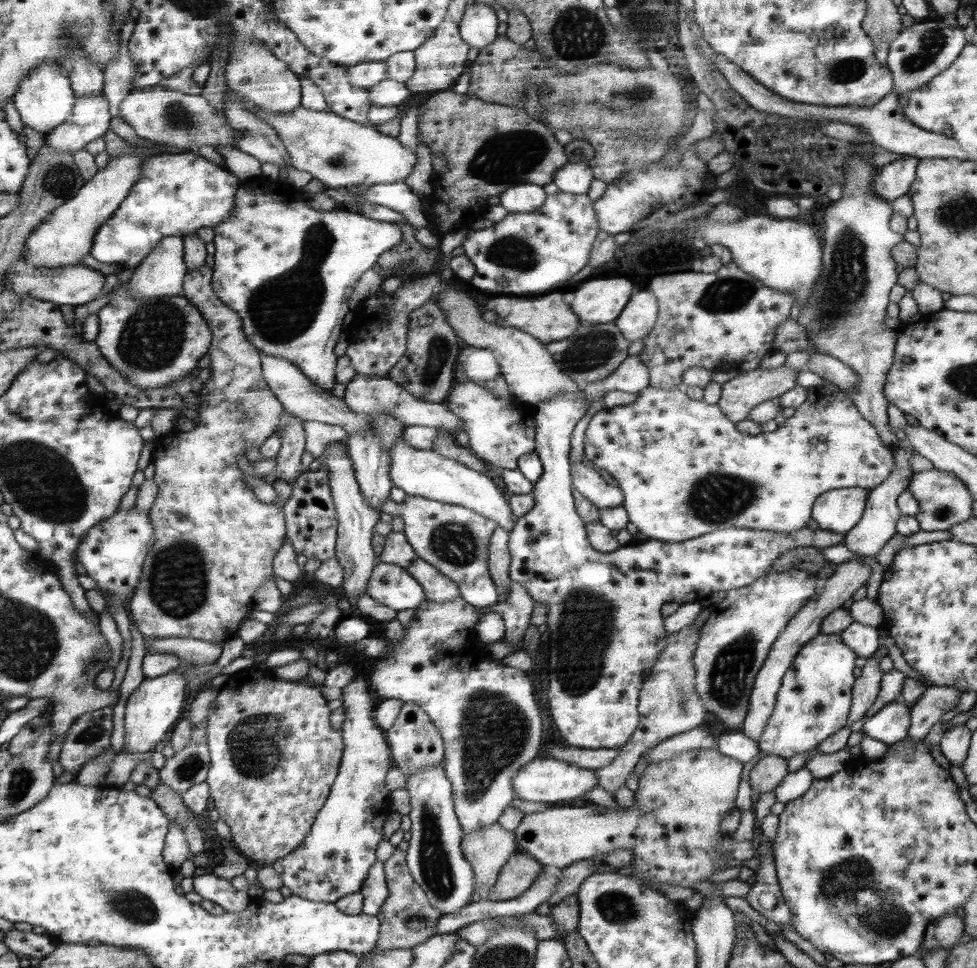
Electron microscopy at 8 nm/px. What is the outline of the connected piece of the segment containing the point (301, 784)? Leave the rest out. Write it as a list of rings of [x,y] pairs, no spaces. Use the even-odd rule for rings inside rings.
[[[254,666],[247,670],[240,670],[238,673],[228,676],[228,680],[218,688],[213,699],[214,710],[207,716],[205,725],[205,742],[209,752],[209,770],[205,778],[208,787],[209,797],[213,800],[214,809],[219,813],[219,819],[225,822],[229,828],[229,834],[233,844],[239,848],[243,857],[255,860],[259,864],[271,865],[279,857],[285,857],[293,849],[297,849],[302,841],[309,836],[311,826],[314,825],[315,818],[318,817],[319,810],[325,804],[329,786],[332,786],[333,778],[337,774],[337,766],[342,762],[342,734],[337,734],[329,726],[329,708],[327,702],[321,698],[321,693],[315,687],[302,685],[301,683],[286,681],[276,677],[271,670],[262,666]]]

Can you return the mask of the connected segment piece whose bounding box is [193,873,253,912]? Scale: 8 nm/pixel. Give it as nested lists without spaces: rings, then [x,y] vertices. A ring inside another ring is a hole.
[[[213,873],[193,877],[193,889],[201,899],[217,904],[227,912],[243,910],[253,900],[246,892],[234,890],[228,880],[219,878]]]

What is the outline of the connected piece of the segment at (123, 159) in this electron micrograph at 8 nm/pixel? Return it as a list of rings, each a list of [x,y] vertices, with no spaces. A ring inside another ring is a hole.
[[[135,149],[129,155],[120,154],[119,157],[111,157],[106,167],[101,169],[91,182],[87,182],[71,200],[56,208],[27,239],[25,259],[29,265],[35,269],[61,269],[65,266],[81,265],[81,260],[87,254],[92,254],[94,238],[98,230],[117,212],[119,205],[128,197],[131,186],[138,179],[140,162],[145,157],[137,157]]]

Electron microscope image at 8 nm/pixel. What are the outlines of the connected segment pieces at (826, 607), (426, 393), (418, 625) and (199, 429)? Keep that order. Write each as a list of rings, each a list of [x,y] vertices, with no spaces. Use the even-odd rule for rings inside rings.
[[[848,559],[835,565],[833,573],[825,580],[819,582],[819,586],[814,590],[814,596],[786,622],[785,628],[778,634],[777,640],[770,646],[770,652],[767,653],[766,660],[759,667],[758,674],[754,678],[753,689],[750,692],[749,708],[746,712],[746,718],[742,722],[743,736],[758,742],[762,736],[763,729],[767,724],[768,718],[772,715],[776,701],[776,692],[780,687],[780,682],[784,672],[791,666],[793,657],[797,651],[816,634],[820,633],[820,622],[827,614],[845,607],[851,596],[857,588],[865,585],[867,578],[871,573],[869,565],[861,560]]]
[[[425,300],[423,306],[411,310],[407,322],[407,350],[388,370],[386,376],[413,398],[429,403],[442,403],[455,383],[454,369],[461,349],[458,336],[451,330],[442,310],[439,310],[433,300]]]
[[[461,596],[451,602],[431,602],[424,600],[417,606],[413,619],[405,626],[405,636],[399,642],[385,640],[389,653],[377,658],[371,665],[370,685],[374,695],[401,702],[417,703],[430,717],[441,732],[445,743],[442,769],[451,784],[451,799],[461,833],[467,835],[493,825],[507,805],[515,798],[513,778],[521,766],[529,764],[541,752],[540,706],[533,696],[533,684],[524,671],[504,666],[499,660],[481,658],[475,660],[455,660],[465,656],[463,650],[467,642],[477,639],[474,630],[478,616],[483,612],[467,604]]]
[[[206,263],[199,269],[187,270],[186,277],[182,281],[182,293],[189,303],[193,304],[195,308],[202,314],[202,318],[206,320],[207,326],[211,331],[210,349],[207,350],[207,355],[210,356],[210,377],[205,383],[205,386],[200,390],[198,422],[195,420],[194,429],[191,431],[180,431],[173,429],[169,437],[164,437],[156,440],[156,446],[152,454],[151,462],[154,465],[154,473],[152,481],[157,485],[158,491],[156,497],[153,499],[152,505],[148,510],[150,514],[152,525],[155,530],[154,543],[151,545],[150,553],[147,554],[146,560],[142,565],[142,576],[138,582],[138,586],[134,589],[133,595],[127,606],[129,613],[129,620],[132,620],[135,628],[139,631],[141,636],[156,636],[156,638],[194,638],[211,642],[213,644],[223,643],[228,636],[235,634],[239,628],[238,622],[242,620],[245,613],[252,610],[252,596],[255,590],[259,588],[268,578],[273,575],[273,560],[275,552],[279,550],[282,544],[282,538],[286,534],[285,518],[281,508],[275,506],[274,503],[261,504],[255,500],[255,496],[250,489],[245,488],[241,474],[235,466],[235,458],[239,455],[244,455],[251,449],[257,450],[260,444],[271,436],[274,432],[275,426],[279,426],[282,418],[285,416],[283,406],[274,397],[274,393],[270,390],[266,380],[262,375],[261,354],[258,352],[253,344],[246,339],[246,334],[241,330],[241,320],[231,308],[225,307],[217,295],[215,295],[214,288],[211,287],[211,278],[213,277],[213,268],[210,268]]]

